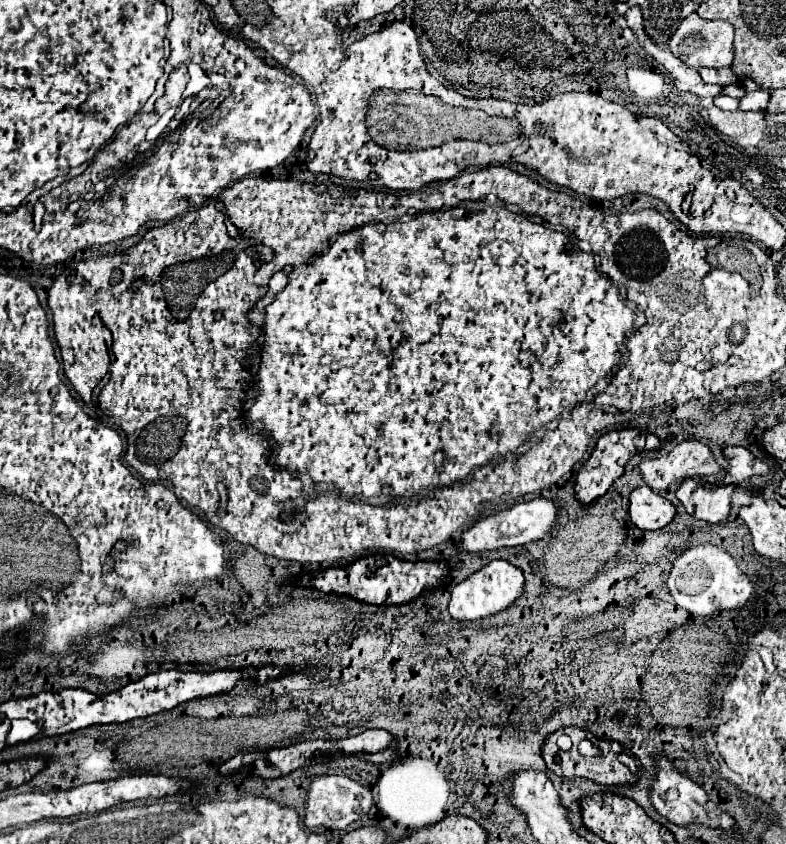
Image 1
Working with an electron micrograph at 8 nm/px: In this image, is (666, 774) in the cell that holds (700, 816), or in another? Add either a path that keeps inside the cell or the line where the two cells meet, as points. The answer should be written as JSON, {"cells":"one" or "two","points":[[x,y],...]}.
{"cells":"one","points":[[691,804],[684,783]]}

